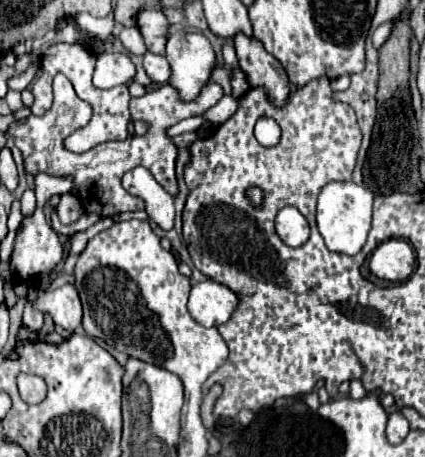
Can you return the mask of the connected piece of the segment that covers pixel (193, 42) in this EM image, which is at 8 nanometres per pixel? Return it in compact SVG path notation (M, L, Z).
M173 32L165 58L171 64L169 84L179 90L181 100L193 100L215 66L215 52L201 32Z

